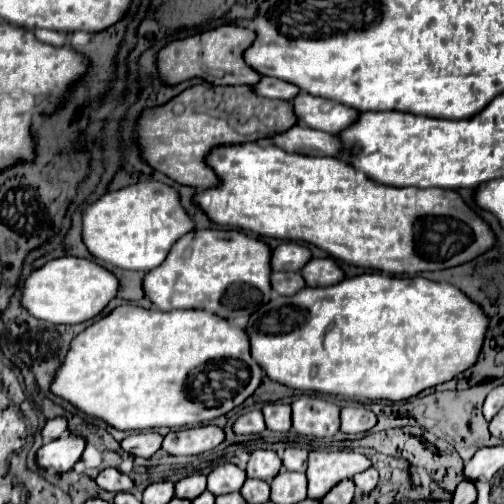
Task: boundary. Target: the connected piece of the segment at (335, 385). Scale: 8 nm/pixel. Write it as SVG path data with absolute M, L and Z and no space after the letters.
M372 272L372 274L360 274L360 276L344 278L342 282L334 284L334 286L302 288L294 296L276 296L276 298L272 298L268 304L260 306L258 310L254 310L250 314L250 320L246 324L246 336L250 340L252 358L256 360L256 364L260 364L260 368L266 372L266 376L272 382L278 382L278 384L294 388L294 390L314 390L314 392L320 392L320 394L344 396L344 398L354 398L354 400L362 398L362 400L392 400L392 402L396 402L396 400L412 398L418 392L422 392L426 388L432 388L436 384L448 382L456 374L460 374L466 368L470 368L476 362L476 358L478 358L478 352L482 348L482 338L484 338L486 328L488 328L488 320L486 320L484 312L480 310L480 306L474 304L468 296L464 296L452 284L432 282L432 280L426 280L422 276L414 276L414 278L394 278L392 276L390 278L390 276Z

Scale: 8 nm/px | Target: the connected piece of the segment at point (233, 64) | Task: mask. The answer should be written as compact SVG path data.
M230 24L212 28L202 34L182 38L182 40L172 40L164 48L158 50L158 56L156 56L158 76L168 86L180 84L190 78L202 78L214 86L256 84L260 76L242 62L242 52L248 48L248 44L252 44L252 40L254 40L254 34L250 30L230 26Z

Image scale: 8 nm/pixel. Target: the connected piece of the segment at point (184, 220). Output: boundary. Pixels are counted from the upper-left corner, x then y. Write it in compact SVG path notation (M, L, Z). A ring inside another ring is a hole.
M140 182L126 186L116 192L106 192L98 202L90 204L82 212L82 242L92 254L92 258L104 266L116 266L124 270L142 270L148 272L162 264L172 244L192 230L192 220L178 202L178 194L162 182Z

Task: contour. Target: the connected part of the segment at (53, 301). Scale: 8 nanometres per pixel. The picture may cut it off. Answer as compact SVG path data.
M60 256L48 260L42 268L30 272L22 286L20 304L36 320L50 324L78 324L94 318L116 296L118 280L106 268L92 260Z

